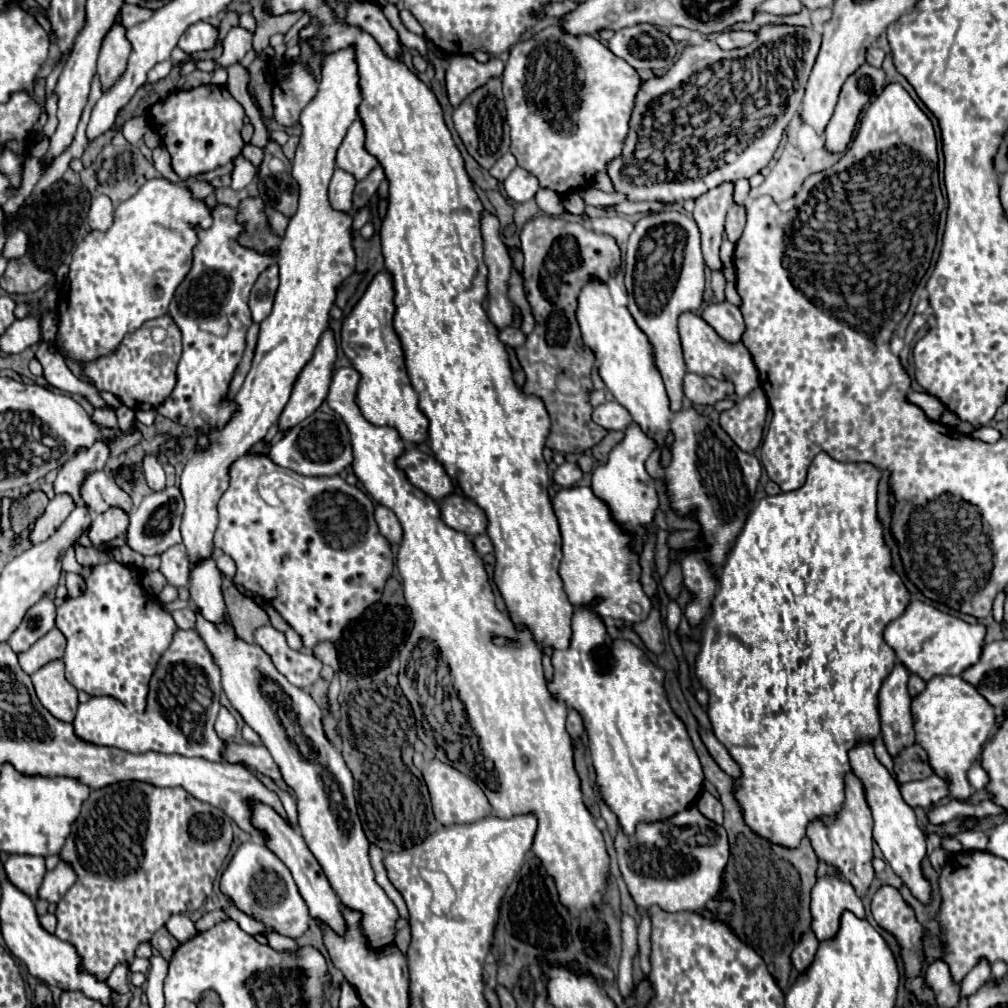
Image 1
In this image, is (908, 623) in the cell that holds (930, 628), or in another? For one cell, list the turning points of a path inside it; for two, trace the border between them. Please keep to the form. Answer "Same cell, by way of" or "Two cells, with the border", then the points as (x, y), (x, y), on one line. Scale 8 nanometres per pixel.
Same cell, by way of (919, 626)

